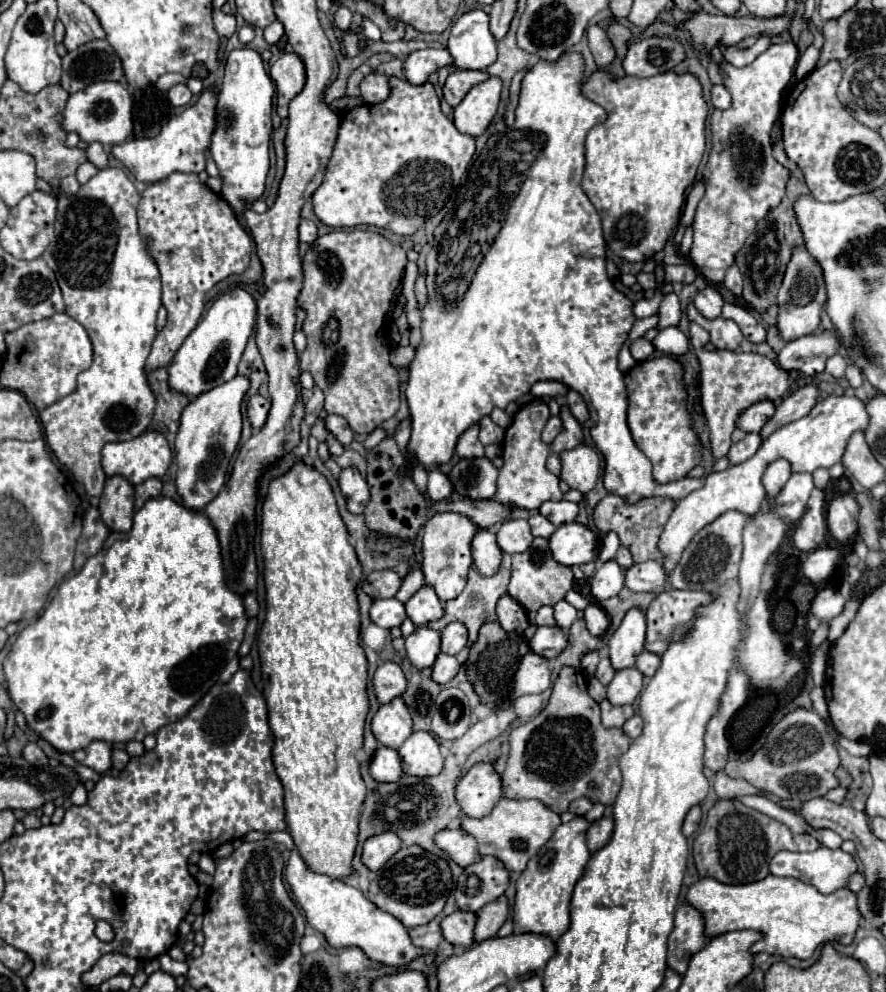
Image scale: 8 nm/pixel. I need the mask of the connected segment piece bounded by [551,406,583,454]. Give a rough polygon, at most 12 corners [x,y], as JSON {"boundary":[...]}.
{"boundary":[[561,406],[563,430],[551,442],[559,454],[583,444],[583,428]]}

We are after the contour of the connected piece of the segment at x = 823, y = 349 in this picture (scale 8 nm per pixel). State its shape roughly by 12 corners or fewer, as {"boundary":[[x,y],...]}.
{"boundary":[[835,330],[787,342],[779,366],[817,376],[839,352]]}

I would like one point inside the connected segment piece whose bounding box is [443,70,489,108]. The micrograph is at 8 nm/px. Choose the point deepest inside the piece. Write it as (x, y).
(460, 82)

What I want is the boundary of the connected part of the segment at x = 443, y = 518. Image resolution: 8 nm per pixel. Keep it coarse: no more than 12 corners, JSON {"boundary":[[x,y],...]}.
{"boundary":[[453,512],[423,528],[421,572],[443,602],[465,588],[477,528]]}

